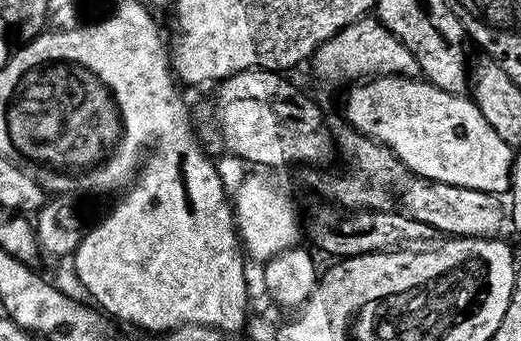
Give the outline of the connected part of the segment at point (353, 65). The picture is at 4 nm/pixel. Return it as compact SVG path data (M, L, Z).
M375 17L358 19L320 44L313 56L314 63L316 77L327 83L343 83L346 79L359 81L377 75L411 77L417 71L413 54Z

